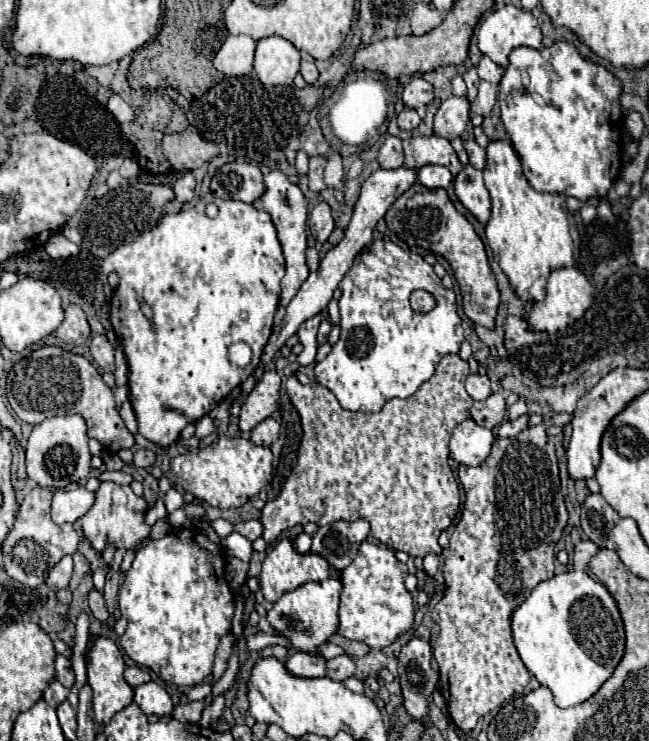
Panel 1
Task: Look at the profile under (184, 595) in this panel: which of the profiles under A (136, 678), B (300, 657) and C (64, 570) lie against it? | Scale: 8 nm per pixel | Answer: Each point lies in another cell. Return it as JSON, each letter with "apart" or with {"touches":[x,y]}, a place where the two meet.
{"A":{"touches":[145,668]},"B":"apart","C":"apart"}

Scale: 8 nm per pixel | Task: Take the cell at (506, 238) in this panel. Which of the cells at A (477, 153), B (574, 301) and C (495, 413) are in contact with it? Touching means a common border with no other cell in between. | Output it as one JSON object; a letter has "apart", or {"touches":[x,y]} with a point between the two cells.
{"A":{"touches":[486,159]},"B":{"touches":[546,283]},"C":"apart"}

